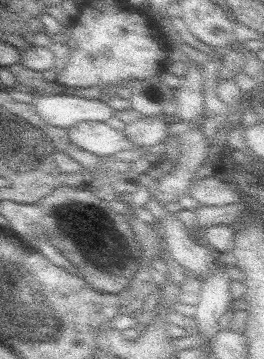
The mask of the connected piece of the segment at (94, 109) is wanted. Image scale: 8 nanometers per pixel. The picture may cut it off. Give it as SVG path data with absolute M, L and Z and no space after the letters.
M41 93L32 100L42 120L52 126L70 128L78 122L108 122L127 112L123 103L116 103L103 97L87 99L77 95L59 93L43 96Z

